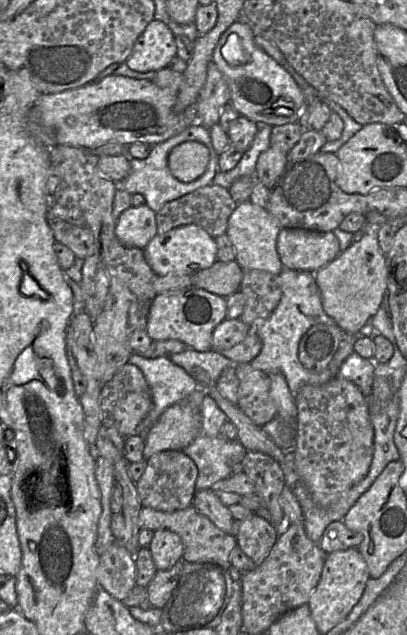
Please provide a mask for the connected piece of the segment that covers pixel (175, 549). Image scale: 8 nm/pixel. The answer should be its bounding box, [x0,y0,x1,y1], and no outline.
[148,530,183,570]

